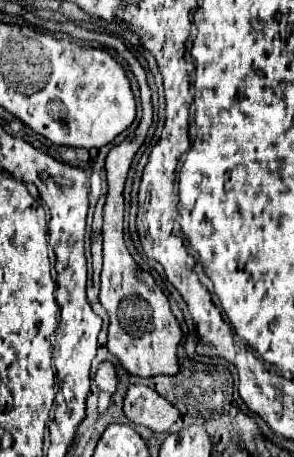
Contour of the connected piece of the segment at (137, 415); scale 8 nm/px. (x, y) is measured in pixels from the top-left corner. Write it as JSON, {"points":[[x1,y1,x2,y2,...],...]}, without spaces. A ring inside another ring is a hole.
{"points":[[130,386,124,400,124,414,130,422,142,424,154,432,166,432,178,420,180,412,164,396,148,386]]}

